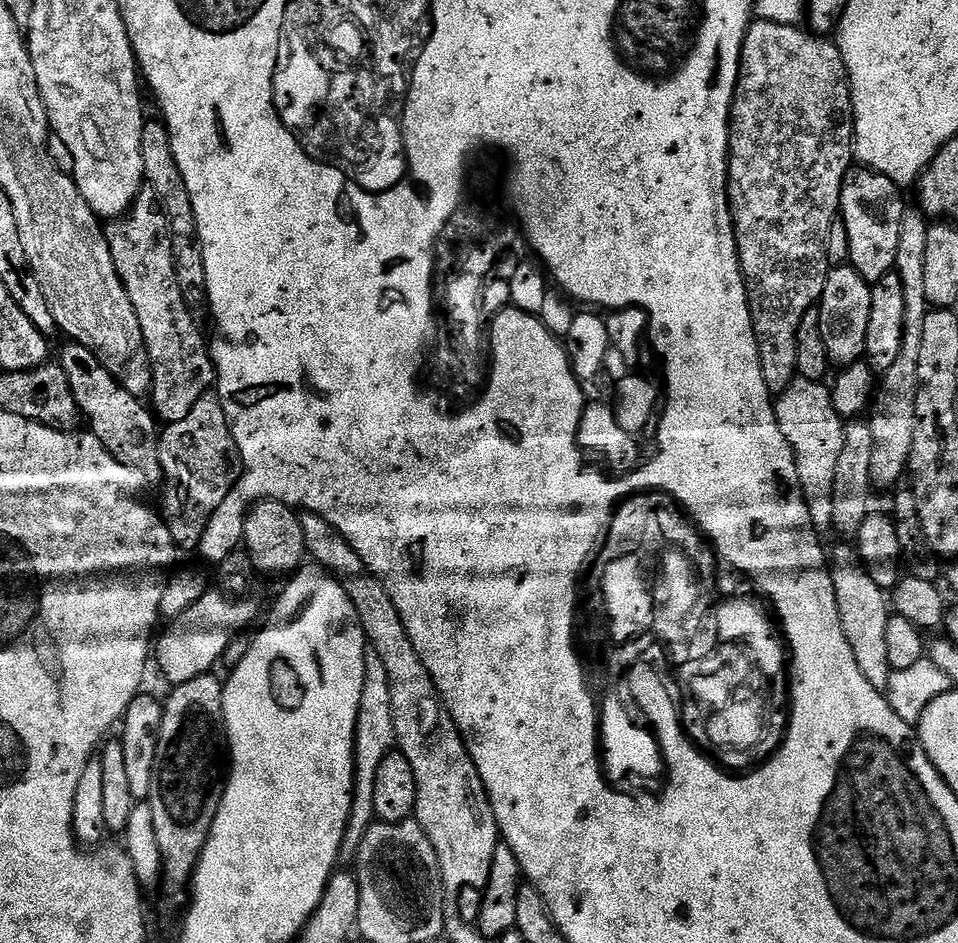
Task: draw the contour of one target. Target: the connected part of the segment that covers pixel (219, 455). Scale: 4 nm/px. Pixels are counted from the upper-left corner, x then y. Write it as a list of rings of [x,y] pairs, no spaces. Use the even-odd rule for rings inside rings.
[[[215,395],[204,396],[182,418],[182,422],[167,425],[160,432],[160,461],[162,462],[162,489],[164,488],[164,525],[170,530],[172,544],[177,549],[195,553],[202,542],[202,534],[206,534],[206,526],[210,526],[210,518],[214,518],[214,510],[222,506],[232,487],[238,482],[242,471],[240,451],[234,442],[234,434],[230,434],[230,426],[226,422],[226,410],[222,410],[219,399]]]

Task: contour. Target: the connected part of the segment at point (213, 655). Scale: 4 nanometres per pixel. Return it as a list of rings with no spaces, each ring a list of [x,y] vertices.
[[[209,590],[204,593],[190,610],[178,614],[168,625],[164,633],[159,633],[154,644],[154,664],[160,667],[160,672],[169,680],[169,685],[175,686],[182,682],[190,682],[190,678],[207,676],[213,671],[215,664],[219,665],[224,658],[226,646],[237,634],[256,616],[256,604],[249,598],[233,598],[219,590]]]

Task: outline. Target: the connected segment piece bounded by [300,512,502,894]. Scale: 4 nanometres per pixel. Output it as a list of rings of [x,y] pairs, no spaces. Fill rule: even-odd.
[[[304,512],[300,516],[302,534],[306,538],[306,550],[319,567],[334,577],[346,590],[350,602],[354,602],[354,610],[358,610],[358,618],[364,627],[364,637],[368,640],[371,651],[382,658],[386,666],[386,678],[390,678],[390,698],[392,699],[392,713],[394,714],[394,730],[399,751],[414,766],[416,779],[416,811],[414,819],[422,826],[426,838],[430,838],[430,846],[434,846],[434,854],[438,858],[438,866],[442,870],[444,886],[449,893],[455,894],[462,886],[483,890],[490,878],[490,862],[494,862],[494,850],[501,843],[500,827],[496,825],[496,815],[488,801],[482,778],[478,774],[478,766],[468,753],[468,747],[460,737],[454,718],[448,713],[448,707],[440,701],[438,690],[434,686],[432,676],[422,666],[422,658],[418,658],[418,650],[414,650],[414,642],[410,642],[410,634],[406,634],[406,626],[402,626],[402,618],[390,602],[390,594],[382,586],[380,577],[374,575],[362,562],[362,558],[346,542],[346,538],[326,518],[313,512]]]

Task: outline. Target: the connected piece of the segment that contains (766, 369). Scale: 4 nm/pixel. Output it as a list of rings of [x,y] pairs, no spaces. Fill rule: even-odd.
[[[756,18],[750,27],[746,30],[746,38],[742,42],[742,58],[740,59],[740,77],[736,83],[736,93],[732,99],[732,121],[728,127],[728,205],[732,211],[732,225],[736,231],[736,249],[738,250],[738,258],[740,259],[740,269],[744,275],[744,285],[748,291],[748,305],[752,311],[752,325],[754,326],[754,334],[756,341],[760,347],[760,361],[762,362],[762,378],[766,378],[766,386],[769,392],[779,394],[784,392],[790,386],[790,382],[797,379],[798,373],[796,363],[798,362],[798,350],[796,349],[796,339],[798,338],[798,326],[802,322],[802,318],[806,314],[806,310],[817,307],[822,290],[828,281],[828,270],[830,261],[828,261],[828,239],[832,236],[832,223],[837,223],[838,213],[840,211],[840,195],[842,194],[842,186],[844,179],[848,173],[848,169],[854,164],[854,141],[856,139],[856,119],[854,118],[854,106],[852,105],[852,91],[850,90],[850,82],[848,81],[848,71],[846,70],[846,62],[840,53],[839,43],[832,44],[820,34],[813,34],[811,31],[805,30],[803,27],[795,24],[779,24],[778,22],[766,22],[765,20]]]

